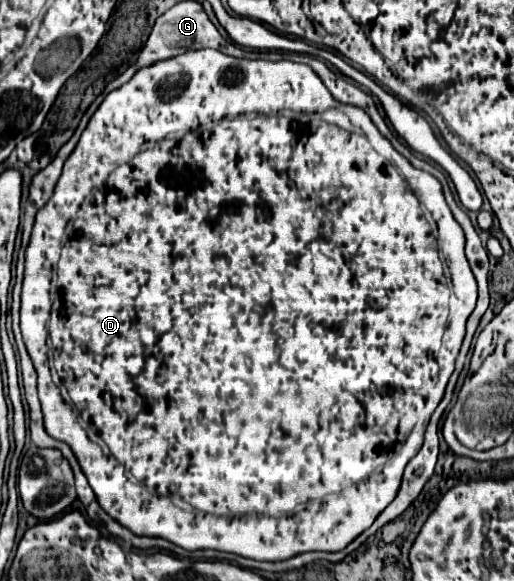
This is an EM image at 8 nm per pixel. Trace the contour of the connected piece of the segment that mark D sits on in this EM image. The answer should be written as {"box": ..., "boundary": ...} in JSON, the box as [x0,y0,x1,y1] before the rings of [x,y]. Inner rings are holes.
{"box":[20,49,478,561],"boundary":[[[202,49],[202,51],[186,51],[186,53],[182,53],[182,55],[178,55],[178,57],[172,57],[172,59],[166,59],[166,61],[160,61],[160,63],[156,63],[156,65],[150,65],[150,67],[146,67],[146,69],[140,69],[140,71],[136,71],[136,75],[134,75],[134,77],[132,77],[132,79],[130,79],[130,81],[128,81],[128,83],[124,83],[124,85],[122,85],[122,87],[118,87],[118,89],[114,89],[114,91],[112,91],[112,93],[108,93],[108,95],[106,95],[106,99],[104,99],[104,101],[102,101],[102,105],[100,105],[100,107],[98,107],[98,109],[96,109],[96,113],[94,113],[94,115],[92,115],[92,119],[90,119],[90,121],[88,121],[88,127],[86,127],[86,129],[84,129],[84,133],[82,133],[82,137],[80,137],[80,141],[78,141],[78,145],[76,145],[76,149],[74,149],[74,151],[72,151],[72,155],[70,155],[70,157],[68,157],[68,161],[66,161],[66,165],[64,165],[64,169],[62,169],[62,175],[60,175],[60,179],[58,179],[58,185],[56,185],[56,189],[54,189],[54,195],[52,195],[52,199],[50,199],[50,201],[48,201],[48,205],[46,205],[46,207],[42,207],[42,209],[40,209],[40,211],[38,211],[38,215],[36,215],[36,223],[34,223],[34,229],[32,229],[32,237],[30,237],[30,242],[29,242],[29,245],[28,245],[28,247],[27,247],[27,248],[26,248],[26,263],[24,263],[24,283],[22,283],[22,307],[20,307],[20,327],[22,327],[22,337],[24,337],[24,343],[26,343],[26,349],[28,349],[28,355],[30,355],[30,359],[32,359],[32,363],[34,363],[34,369],[36,369],[36,373],[38,373],[38,395],[40,395],[40,403],[42,403],[42,413],[44,413],[44,429],[46,429],[46,433],[48,433],[48,435],[50,435],[50,437],[54,437],[54,439],[58,439],[58,441],[64,441],[64,443],[66,443],[66,445],[68,445],[68,447],[70,447],[70,449],[72,449],[72,451],[74,451],[74,455],[76,455],[76,459],[78,459],[78,463],[80,463],[80,467],[82,467],[82,471],[84,471],[84,475],[86,475],[86,479],[88,479],[88,483],[90,483],[90,487],[92,487],[92,491],[94,491],[94,495],[96,495],[96,499],[98,499],[98,505],[100,505],[100,507],[102,507],[102,509],[104,509],[104,511],[106,511],[106,513],[108,513],[108,515],[110,515],[110,517],[112,517],[112,519],[114,519],[114,521],[118,521],[118,523],[120,523],[120,525],[124,525],[124,527],[126,527],[126,529],[130,529],[130,531],[132,531],[132,533],[134,533],[134,535],[146,535],[146,537],[160,537],[160,539],[166,539],[166,541],[170,541],[170,543],[174,543],[174,545],[178,545],[178,547],[182,547],[182,549],[188,549],[188,551],[196,551],[196,549],[214,549],[214,551],[226,551],[226,553],[234,553],[234,555],[242,555],[242,557],[246,557],[246,559],[256,559],[256,561],[284,561],[284,559],[290,559],[290,557],[296,557],[296,555],[300,555],[300,553],[306,553],[306,551],[332,551],[332,553],[336,553],[336,551],[342,551],[342,549],[346,549],[346,545],[348,545],[348,543],[350,543],[350,541],[354,541],[354,539],[356,539],[356,537],[358,537],[358,535],[360,535],[360,533],[362,533],[362,531],[366,531],[366,529],[368,529],[368,527],[370,527],[370,525],[372,525],[372,523],[374,523],[374,519],[376,519],[376,517],[378,517],[378,515],[380,515],[380,513],[382,513],[382,511],[384,511],[384,509],[386,509],[386,507],[388,507],[388,505],[390,505],[390,503],[392,503],[392,501],[394,501],[394,497],[396,497],[396,493],[398,493],[398,489],[400,489],[400,481],[402,481],[402,471],[404,471],[404,467],[406,467],[406,455],[408,455],[408,461],[410,461],[410,459],[412,459],[412,457],[414,457],[414,455],[416,455],[416,453],[418,453],[418,449],[420,449],[420,447],[422,447],[422,444],[423,444],[423,441],[424,441],[424,431],[426,431],[426,425],[428,425],[428,421],[430,421],[430,415],[432,415],[432,413],[434,413],[434,409],[436,409],[436,407],[438,407],[438,403],[440,403],[440,401],[442,401],[442,398],[443,398],[443,397],[444,397],[444,391],[445,391],[445,389],[446,389],[446,386],[447,386],[447,383],[448,383],[448,381],[449,381],[449,378],[450,378],[450,376],[451,376],[451,374],[452,374],[452,373],[453,373],[453,371],[454,371],[454,368],[455,368],[455,361],[456,361],[456,358],[457,358],[457,356],[458,356],[458,354],[459,354],[459,351],[460,351],[460,347],[461,347],[461,345],[462,345],[462,342],[463,342],[463,339],[464,339],[464,336],[465,336],[465,332],[466,332],[466,331],[465,331],[465,330],[466,330],[466,322],[467,322],[467,319],[468,319],[468,317],[469,317],[469,316],[470,316],[470,315],[471,315],[471,313],[472,313],[472,312],[473,312],[473,310],[474,310],[474,308],[475,308],[475,306],[476,306],[476,291],[478,291],[478,289],[476,289],[476,279],[475,279],[475,277],[474,277],[474,275],[472,275],[472,271],[470,271],[470,265],[468,265],[468,259],[466,259],[466,255],[464,255],[464,233],[462,233],[462,227],[460,227],[460,225],[458,225],[458,223],[456,223],[456,221],[454,221],[454,217],[452,217],[452,213],[450,213],[450,207],[448,207],[448,205],[446,205],[446,201],[444,201],[444,195],[442,195],[442,185],[440,185],[440,183],[438,183],[438,179],[434,179],[434,177],[432,177],[432,175],[430,175],[430,173],[426,173],[426,171],[420,171],[420,169],[414,169],[414,167],[412,167],[412,165],[410,165],[410,161],[408,161],[408,159],[406,159],[406,157],[402,157],[402,155],[400,155],[400,153],[398,153],[398,151],[396,151],[396,149],[394,149],[394,147],[393,147],[393,146],[392,146],[392,144],[391,144],[391,143],[390,143],[390,141],[388,141],[388,140],[387,140],[387,139],[386,139],[386,138],[385,138],[385,137],[384,137],[384,136],[383,136],[383,135],[382,135],[382,134],[381,134],[381,133],[380,133],[380,132],[379,132],[379,130],[378,130],[378,128],[377,128],[377,127],[376,127],[376,126],[375,126],[375,125],[374,125],[374,123],[373,123],[373,122],[372,122],[372,120],[371,120],[371,119],[370,119],[370,117],[369,117],[369,115],[368,115],[368,114],[367,114],[367,113],[366,113],[366,112],[365,112],[365,111],[364,111],[364,110],[363,110],[363,109],[360,109],[360,108],[359,108],[359,107],[356,107],[356,106],[354,106],[354,105],[349,105],[349,104],[342,104],[342,103],[338,103],[338,101],[336,101],[336,99],[334,99],[334,97],[332,97],[332,95],[330,95],[330,91],[328,91],[328,89],[326,89],[326,87],[324,87],[324,83],[322,83],[322,81],[320,81],[320,77],[318,77],[318,75],[316,75],[316,73],[314,73],[314,71],[312,71],[312,69],[310,69],[310,67],[308,67],[308,65],[300,65],[300,63],[292,63],[292,61],[278,61],[278,63],[272,63],[272,61],[250,61],[250,59],[234,59],[234,57],[228,57],[228,55],[224,55],[224,53],[220,53],[220,51],[216,51],[216,49]],[[56,263],[58,263],[58,283],[56,283],[56,289],[58,289],[58,295],[60,295],[60,297],[58,297],[58,299],[60,299],[60,309],[58,309],[58,318],[51,318],[51,319],[50,319],[50,305],[52,305],[52,299],[50,299],[50,297],[48,297],[48,295],[50,295],[50,277],[52,277],[52,267],[54,267],[54,265],[56,265]],[[46,337],[48,337],[48,339],[47,339],[47,347],[48,347],[48,352],[47,352],[47,357],[48,357],[48,360],[49,360],[49,364],[50,364],[50,366],[51,366],[51,367],[52,367],[52,373],[53,373],[53,377],[57,377],[57,376],[58,376],[58,377],[59,377],[59,378],[60,378],[60,379],[62,379],[62,383],[63,383],[63,387],[66,387],[66,389],[68,389],[68,393],[70,393],[70,397],[72,397],[72,402],[73,402],[73,404],[74,404],[74,407],[76,407],[76,411],[74,411],[74,409],[72,409],[72,407],[70,407],[70,405],[66,405],[66,403],[64,403],[64,399],[62,399],[62,397],[60,397],[60,389],[58,389],[58,387],[56,387],[56,385],[54,385],[54,383],[52,383],[52,381],[50,381],[50,367],[48,367],[48,361],[46,361]],[[74,415],[78,415],[78,417],[80,417],[80,419],[82,419],[82,421],[84,421],[84,423],[86,423],[86,425],[88,425],[88,427],[90,427],[90,429],[92,429],[92,431],[94,431],[94,433],[96,433],[96,437],[100,437],[100,439],[102,439],[102,443],[104,443],[104,445],[100,445],[100,443],[94,443],[94,441],[92,441],[92,439],[90,439],[90,437],[88,437],[88,433],[86,433],[86,429],[84,429],[84,427],[82,427],[82,425],[80,425],[80,421],[78,421],[78,417],[74,417]]]}

